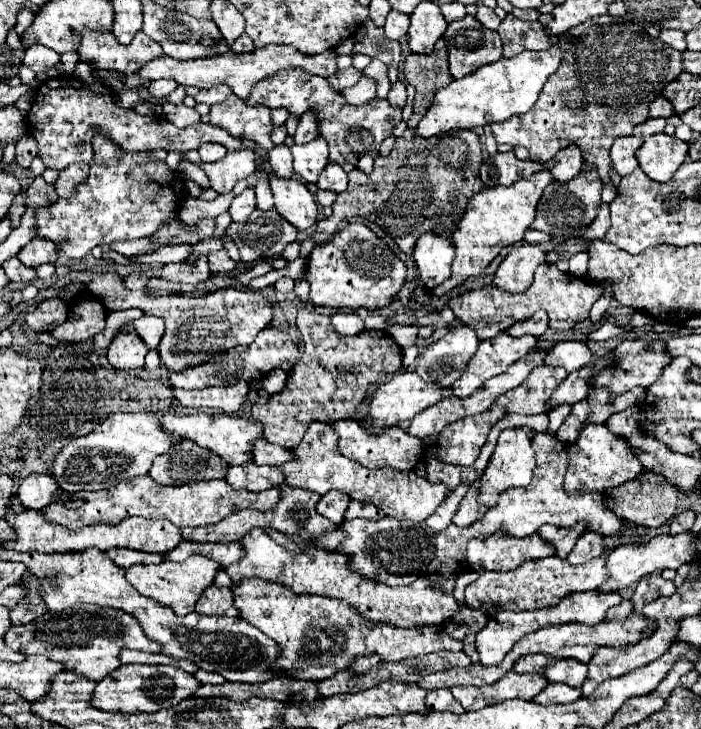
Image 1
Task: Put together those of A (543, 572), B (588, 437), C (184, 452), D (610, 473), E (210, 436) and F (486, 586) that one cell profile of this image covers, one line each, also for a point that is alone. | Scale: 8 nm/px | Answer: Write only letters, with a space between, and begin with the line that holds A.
A F
B D
C
E

